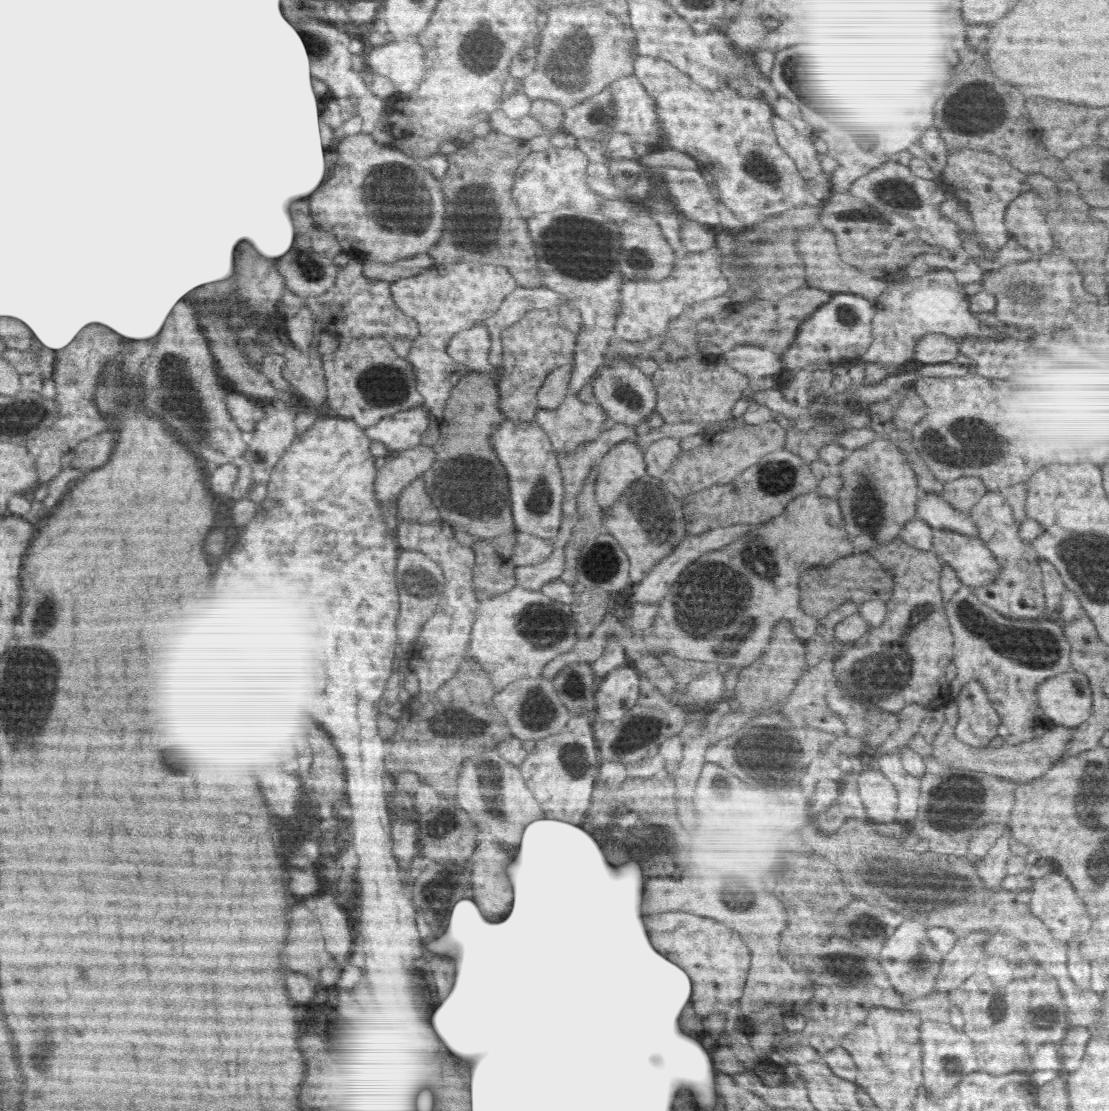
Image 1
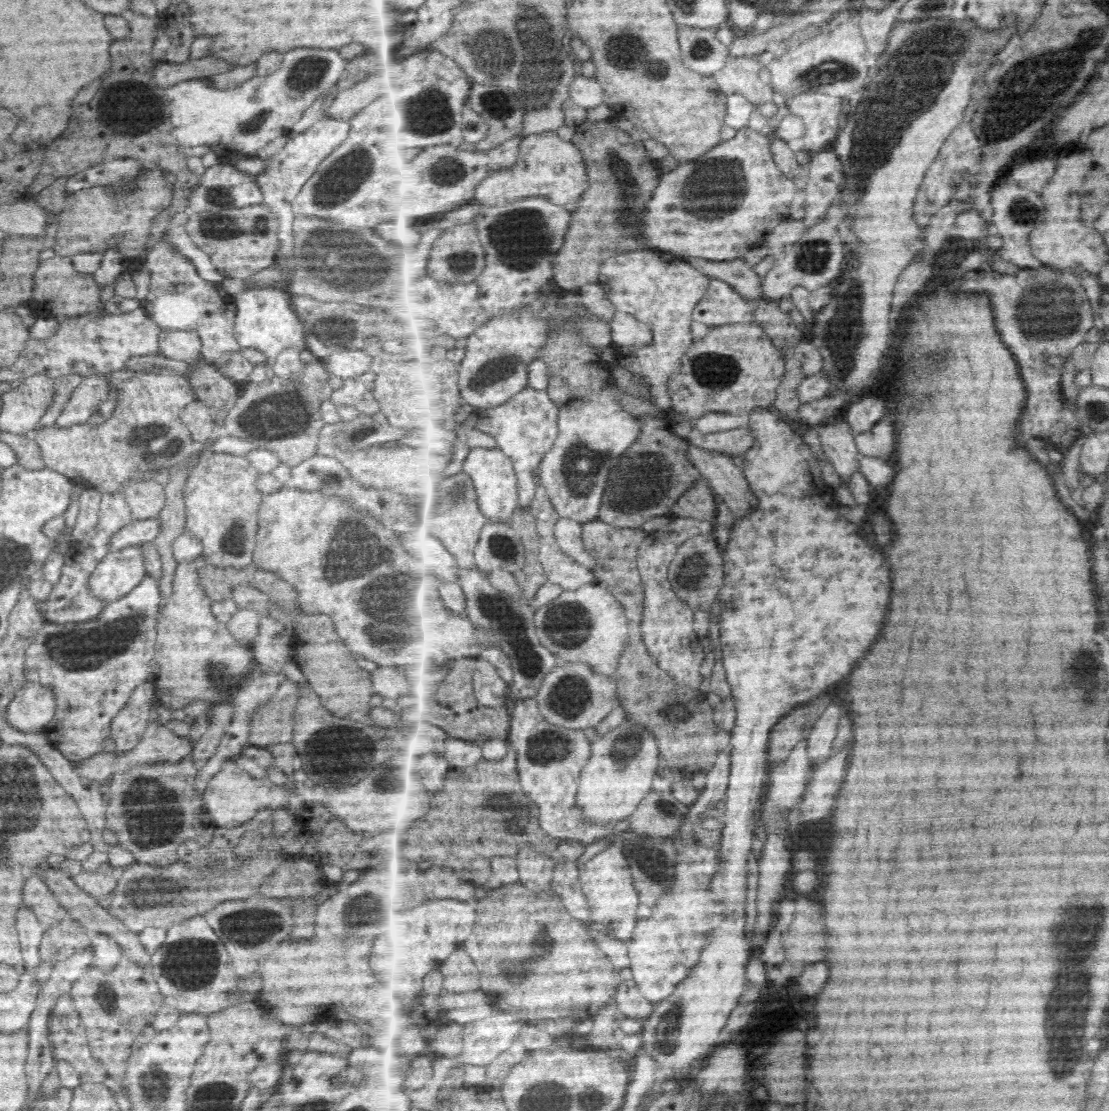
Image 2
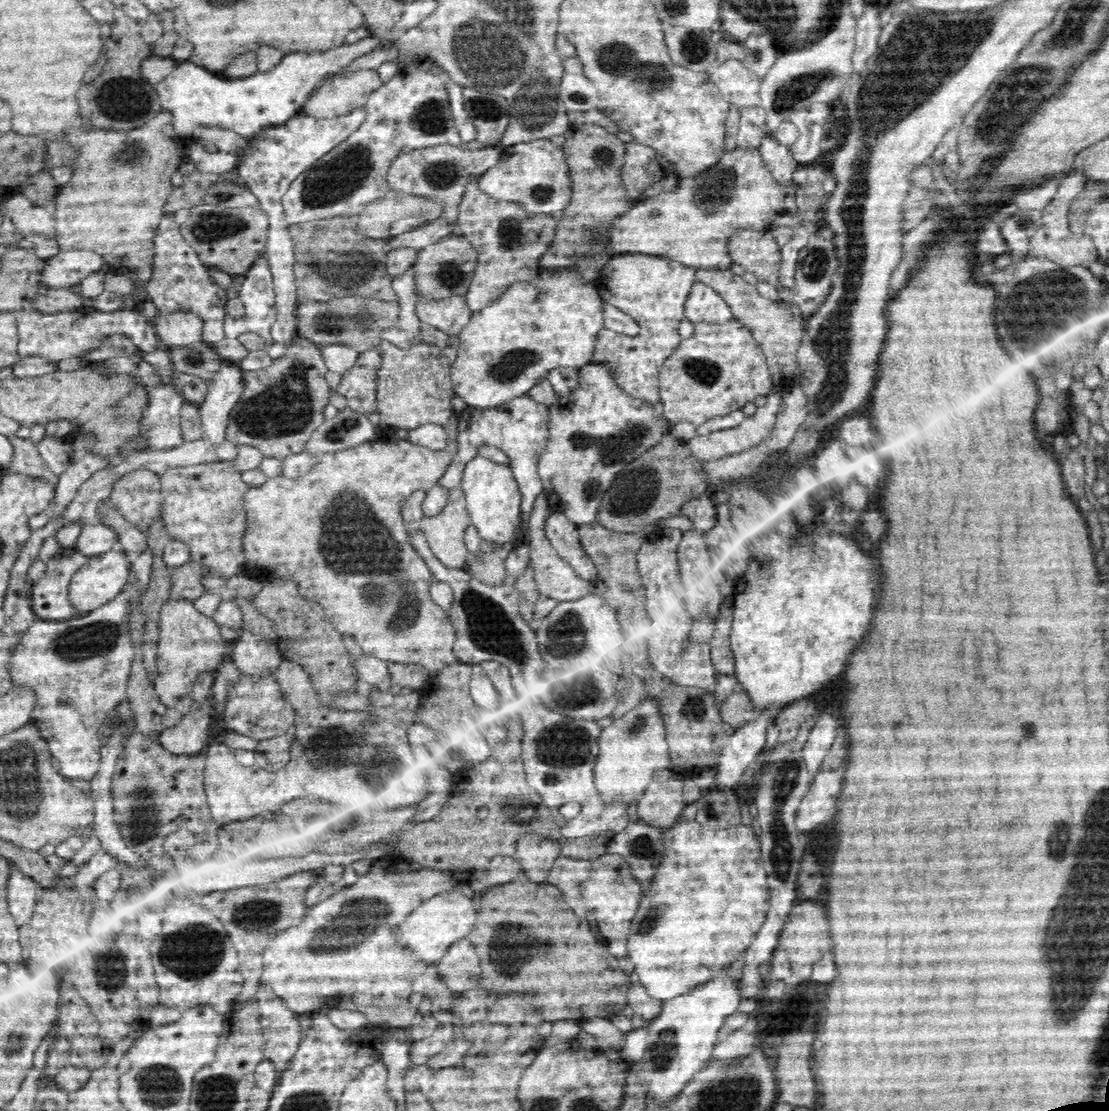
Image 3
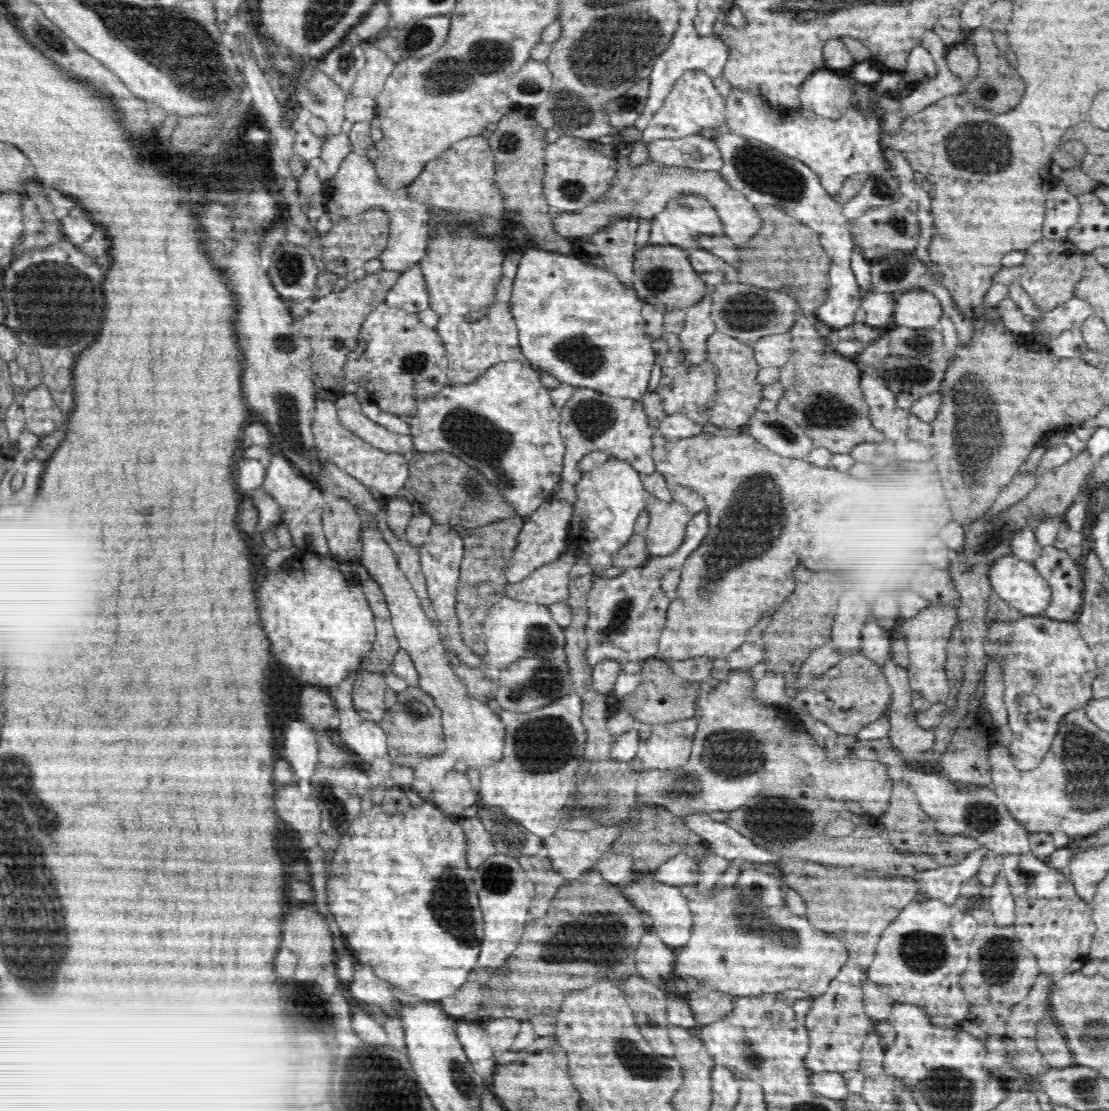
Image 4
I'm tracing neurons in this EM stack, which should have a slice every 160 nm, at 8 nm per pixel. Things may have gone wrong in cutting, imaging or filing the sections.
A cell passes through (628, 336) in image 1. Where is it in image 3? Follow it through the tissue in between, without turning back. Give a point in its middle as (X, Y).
(451, 316)

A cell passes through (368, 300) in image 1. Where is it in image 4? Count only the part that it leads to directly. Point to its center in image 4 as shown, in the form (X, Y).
(409, 294)

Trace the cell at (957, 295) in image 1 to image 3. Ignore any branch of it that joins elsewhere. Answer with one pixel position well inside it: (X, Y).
(180, 282)

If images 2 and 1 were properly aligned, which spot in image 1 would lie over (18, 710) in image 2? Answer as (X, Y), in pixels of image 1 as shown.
(1090, 705)

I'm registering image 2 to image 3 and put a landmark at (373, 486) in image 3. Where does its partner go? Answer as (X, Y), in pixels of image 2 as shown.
(377, 489)

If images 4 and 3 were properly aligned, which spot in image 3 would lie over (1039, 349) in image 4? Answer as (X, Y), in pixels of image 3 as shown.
(65, 351)

